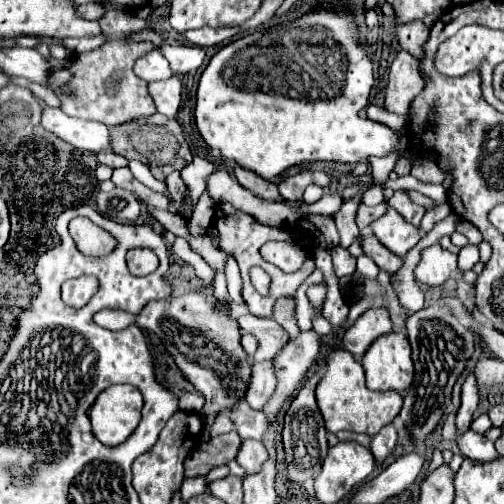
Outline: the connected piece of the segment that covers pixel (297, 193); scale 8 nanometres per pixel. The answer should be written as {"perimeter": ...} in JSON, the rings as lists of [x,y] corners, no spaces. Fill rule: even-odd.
{"perimeter":[[[306,170],[306,172],[300,172],[296,176],[284,178],[278,185],[278,189],[287,201],[295,202],[296,200],[302,200],[304,190],[306,190],[308,184],[312,184],[312,182],[324,182],[320,186],[328,188],[330,180],[332,178],[326,172],[310,172],[310,170]]]}

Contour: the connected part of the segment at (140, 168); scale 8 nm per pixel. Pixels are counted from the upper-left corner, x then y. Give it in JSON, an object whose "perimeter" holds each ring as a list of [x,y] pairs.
{"perimeter":[[[130,160],[128,162],[128,168],[131,170],[134,177],[140,182],[142,182],[145,186],[159,193],[164,193],[167,191],[167,186],[165,182],[158,181],[152,173],[150,172],[150,168],[145,164],[142,164],[137,160]]]}

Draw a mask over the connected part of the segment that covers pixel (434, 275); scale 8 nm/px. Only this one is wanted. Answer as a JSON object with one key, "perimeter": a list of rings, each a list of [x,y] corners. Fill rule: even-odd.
{"perimeter":[[[440,244],[428,246],[422,250],[420,262],[414,268],[416,280],[422,284],[428,284],[428,286],[440,286],[456,270],[456,260],[458,260],[458,256],[454,252],[442,248]]]}

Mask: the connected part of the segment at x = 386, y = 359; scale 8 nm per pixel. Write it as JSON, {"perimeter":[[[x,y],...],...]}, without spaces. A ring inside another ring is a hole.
{"perimeter":[[[404,332],[382,334],[364,354],[362,366],[370,390],[406,390],[414,374],[408,336]]]}

